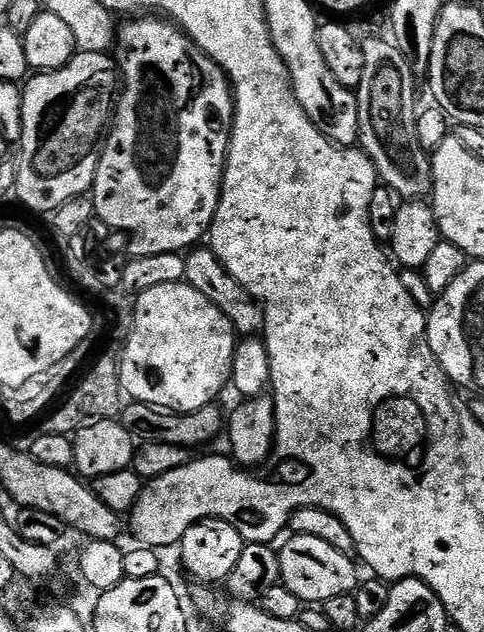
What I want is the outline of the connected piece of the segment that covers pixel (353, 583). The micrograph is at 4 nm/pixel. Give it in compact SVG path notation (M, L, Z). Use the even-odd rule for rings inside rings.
M291 535L278 550L279 580L297 599L304 603L322 603L337 595L354 593L361 584L361 576L355 570L356 562L341 555L329 543L317 539L314 535Z

